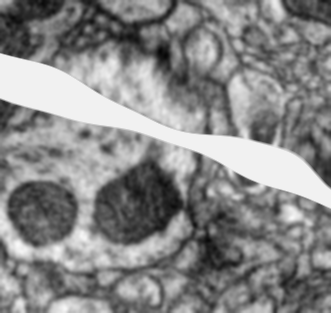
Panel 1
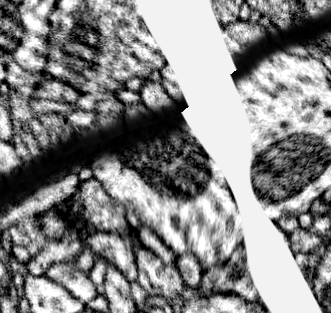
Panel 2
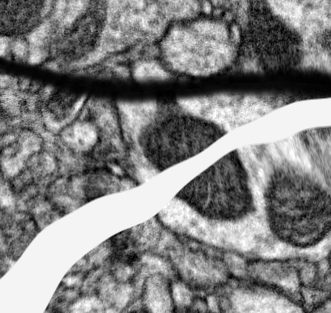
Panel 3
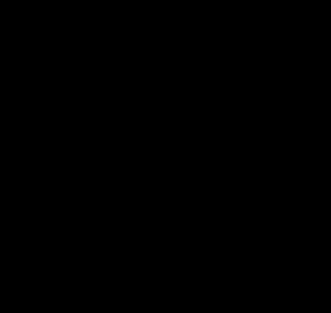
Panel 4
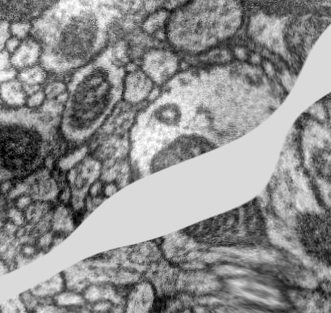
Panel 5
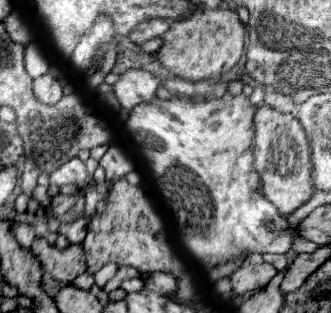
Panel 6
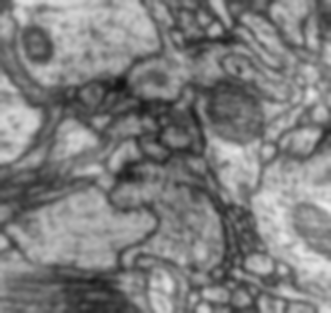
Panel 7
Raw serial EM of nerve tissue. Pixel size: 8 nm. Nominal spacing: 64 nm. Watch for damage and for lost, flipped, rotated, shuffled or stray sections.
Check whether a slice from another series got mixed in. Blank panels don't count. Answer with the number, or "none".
7

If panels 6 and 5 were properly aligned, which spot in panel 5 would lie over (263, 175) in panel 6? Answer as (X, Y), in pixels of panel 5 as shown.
(305, 182)

